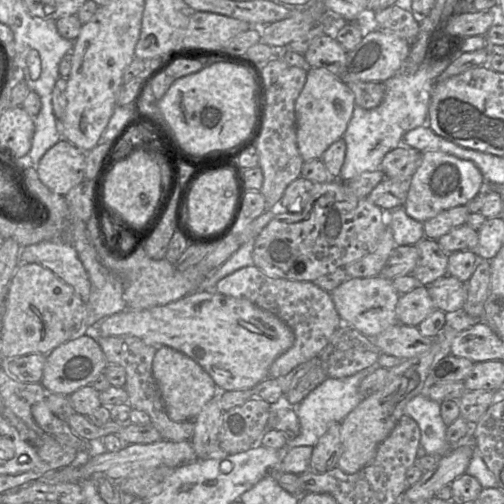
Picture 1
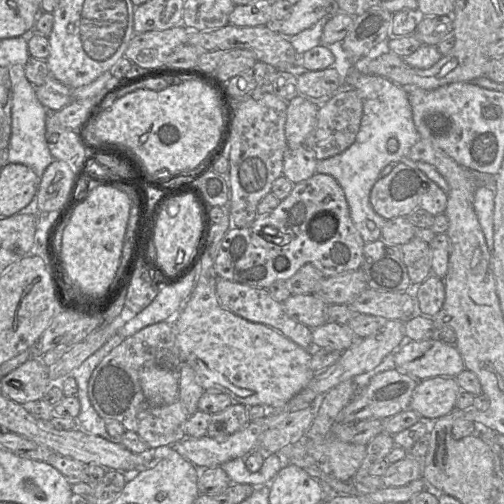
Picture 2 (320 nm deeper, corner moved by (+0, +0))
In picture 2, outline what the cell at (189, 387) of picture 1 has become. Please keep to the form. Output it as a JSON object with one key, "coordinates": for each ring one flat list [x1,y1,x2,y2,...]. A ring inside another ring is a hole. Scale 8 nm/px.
{"coordinates":[[143,367,139,381,145,398,153,406,170,405,179,400,178,370]]}

